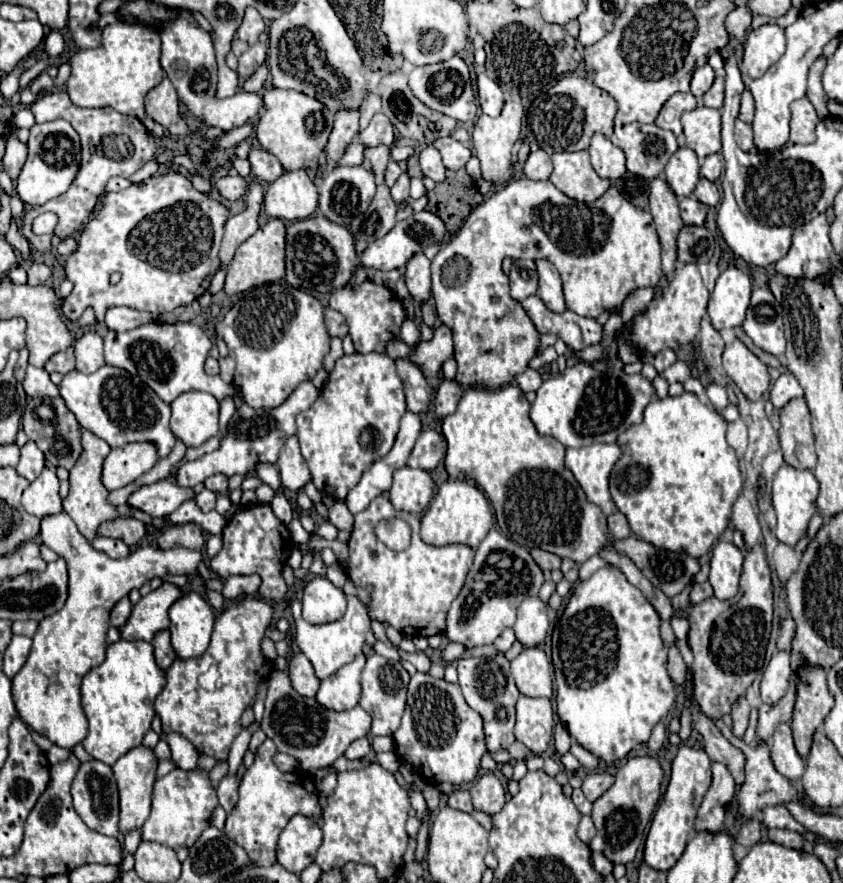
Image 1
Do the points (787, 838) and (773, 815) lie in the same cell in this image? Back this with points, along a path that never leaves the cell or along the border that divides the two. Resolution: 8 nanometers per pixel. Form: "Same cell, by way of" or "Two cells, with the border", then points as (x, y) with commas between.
Two cells, with the border (769, 829), (788, 829), (793, 830), (794, 832), (799, 832), (801, 835), (805, 836)

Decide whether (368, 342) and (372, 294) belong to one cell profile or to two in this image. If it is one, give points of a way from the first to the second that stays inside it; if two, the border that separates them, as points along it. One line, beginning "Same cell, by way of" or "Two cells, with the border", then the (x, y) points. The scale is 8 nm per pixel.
Same cell, by way of (369, 318)

